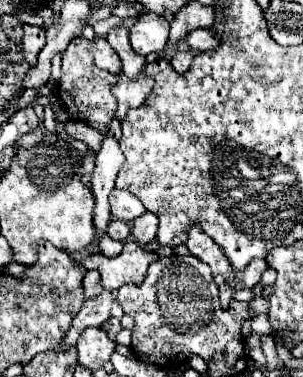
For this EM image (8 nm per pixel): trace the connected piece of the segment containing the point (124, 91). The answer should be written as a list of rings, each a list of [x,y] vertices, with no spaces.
[[[141,70],[141,74],[137,78],[127,78],[121,72],[117,84],[113,86],[113,94],[119,100],[115,116],[119,120],[123,120],[131,108],[137,108],[141,102],[145,102],[145,98],[149,96],[153,84],[155,84],[155,80],[151,76],[147,76],[145,70]]]

